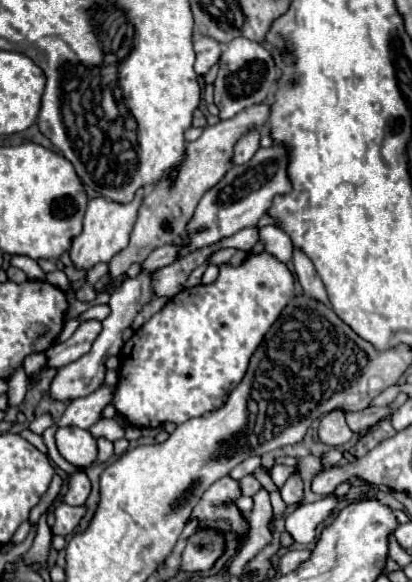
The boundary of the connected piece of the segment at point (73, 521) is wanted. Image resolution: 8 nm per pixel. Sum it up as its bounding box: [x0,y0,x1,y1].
[53,503,85,537]

